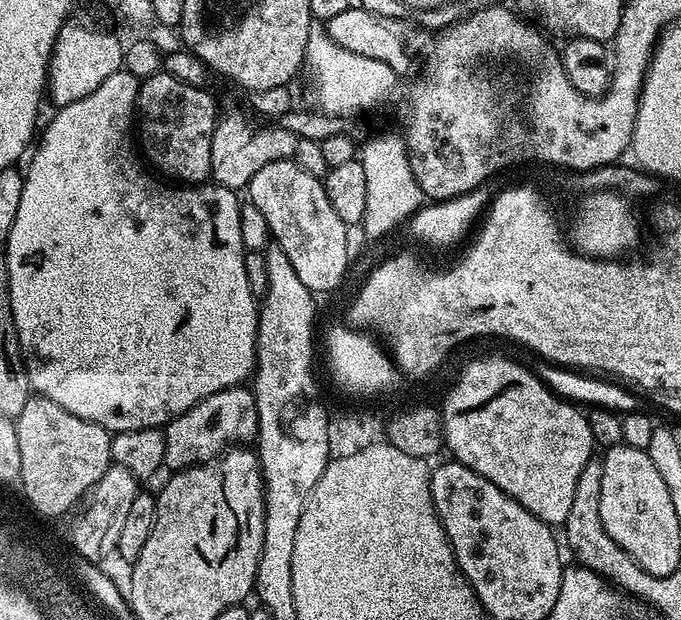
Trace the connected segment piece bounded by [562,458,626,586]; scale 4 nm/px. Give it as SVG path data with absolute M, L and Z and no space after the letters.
M593 458L582 466L582 474L578 476L578 487L574 490L574 502L570 505L570 514L566 514L562 525L562 540L572 551L572 556L581 568L589 568L594 574L598 574L603 580L613 586L623 585L624 564L626 557L622 546L606 534L606 526L602 526L602 506L600 495L602 494L602 466L603 459Z

